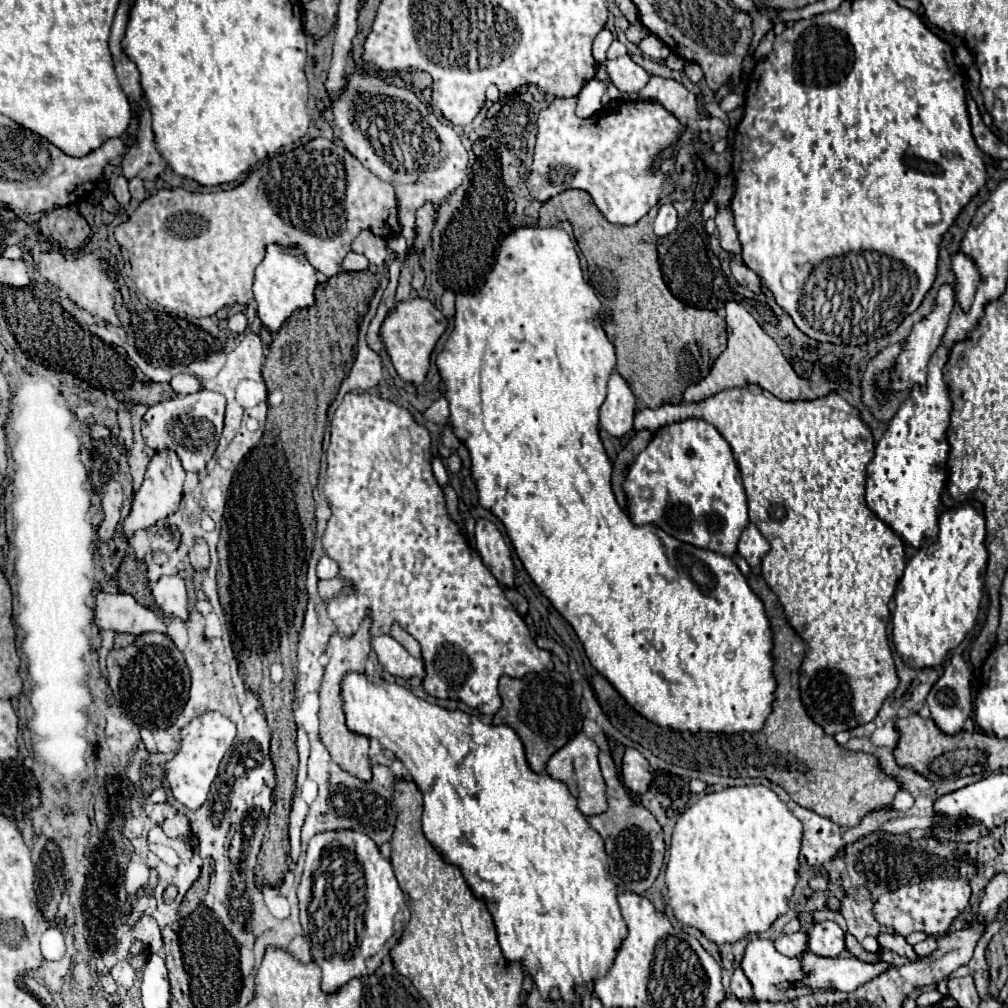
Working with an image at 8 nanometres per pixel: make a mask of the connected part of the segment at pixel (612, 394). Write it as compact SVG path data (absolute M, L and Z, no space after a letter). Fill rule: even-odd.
M614 370L608 380L608 396L600 408L600 426L612 436L624 436L632 430L636 398L628 382Z

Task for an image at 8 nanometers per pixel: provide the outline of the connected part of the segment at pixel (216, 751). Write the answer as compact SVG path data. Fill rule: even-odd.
M204 712L180 730L180 738L182 742L178 752L174 754L174 758L164 762L164 778L170 786L172 796L180 804L184 804L190 810L198 810L208 798L210 786L218 776L218 766L222 758L236 740L236 724L220 712Z

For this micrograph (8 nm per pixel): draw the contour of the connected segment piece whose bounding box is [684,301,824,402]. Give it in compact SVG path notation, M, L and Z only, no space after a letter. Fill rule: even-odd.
M730 301L726 304L726 328L728 328L728 346L714 362L710 374L698 382L696 386L688 386L684 392L686 402L702 402L726 388L744 386L744 384L758 384L764 390L772 392L780 400L816 400L824 396L820 384L812 384L810 380L802 380L790 362L780 352L778 344L758 326L754 316L744 308L743 304Z

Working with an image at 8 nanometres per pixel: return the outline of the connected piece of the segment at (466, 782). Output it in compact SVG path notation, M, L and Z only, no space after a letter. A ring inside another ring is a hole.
M348 672L342 680L342 700L344 700L344 714L346 714L348 730L354 734L366 736L370 740L376 738L384 750L392 752L406 766L406 770L412 776L412 780L416 782L418 790L424 794L424 816L422 816L424 836L438 850L438 854L444 858L444 862L460 868L460 872L462 872L466 884L472 888L474 896L482 898L486 902L486 908L490 910L490 914L494 918L500 948L502 948L502 954L506 956L506 960L510 960L510 962L520 960L520 964L534 978L542 996L548 996L550 988L556 986L556 988L560 988L560 994L566 1002L576 1002L578 998L574 994L574 986L576 984L590 984L592 980L596 980L596 976L604 976L604 972L608 972L608 964L612 964L612 960L616 958L616 948L620 948L620 940L624 940L624 932L628 932L628 928L624 928L624 918L620 916L620 906L616 902L616 884L612 882L612 878L608 874L608 860L606 860L606 852L604 852L604 842L602 842L600 834L590 828L586 816L578 810L576 798L570 794L568 786L560 780L554 780L548 774L542 776L540 773L532 772L532 768L526 762L522 742L510 726L506 726L506 724L492 726L492 724L480 722L478 716L468 716L462 710L446 710L438 704L418 698L406 686L384 680L382 676L374 682L366 672Z

